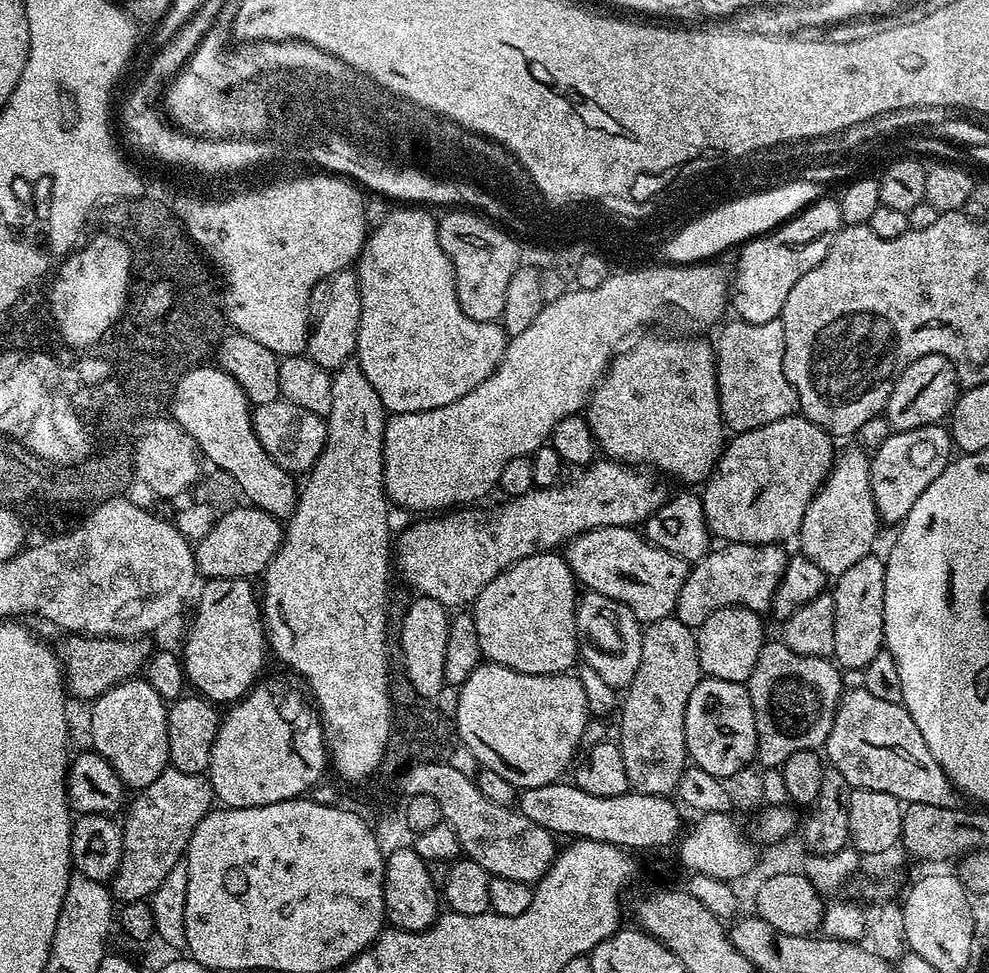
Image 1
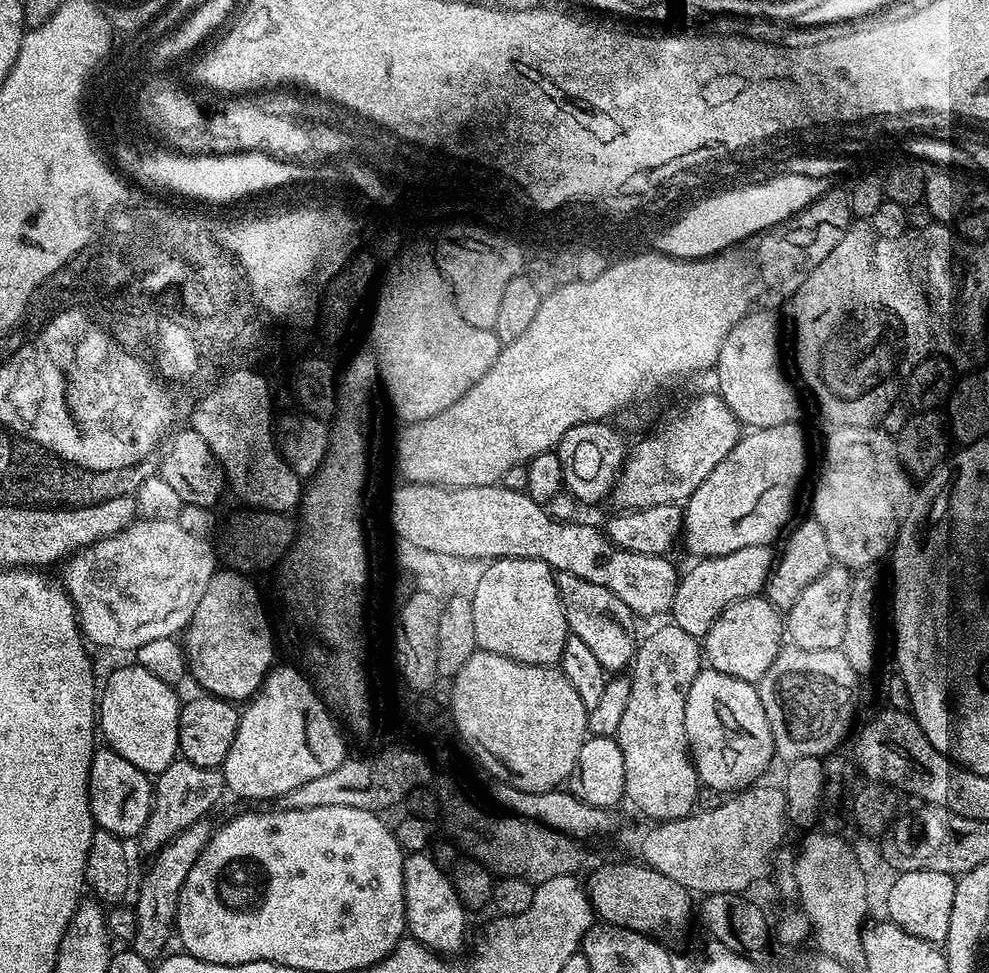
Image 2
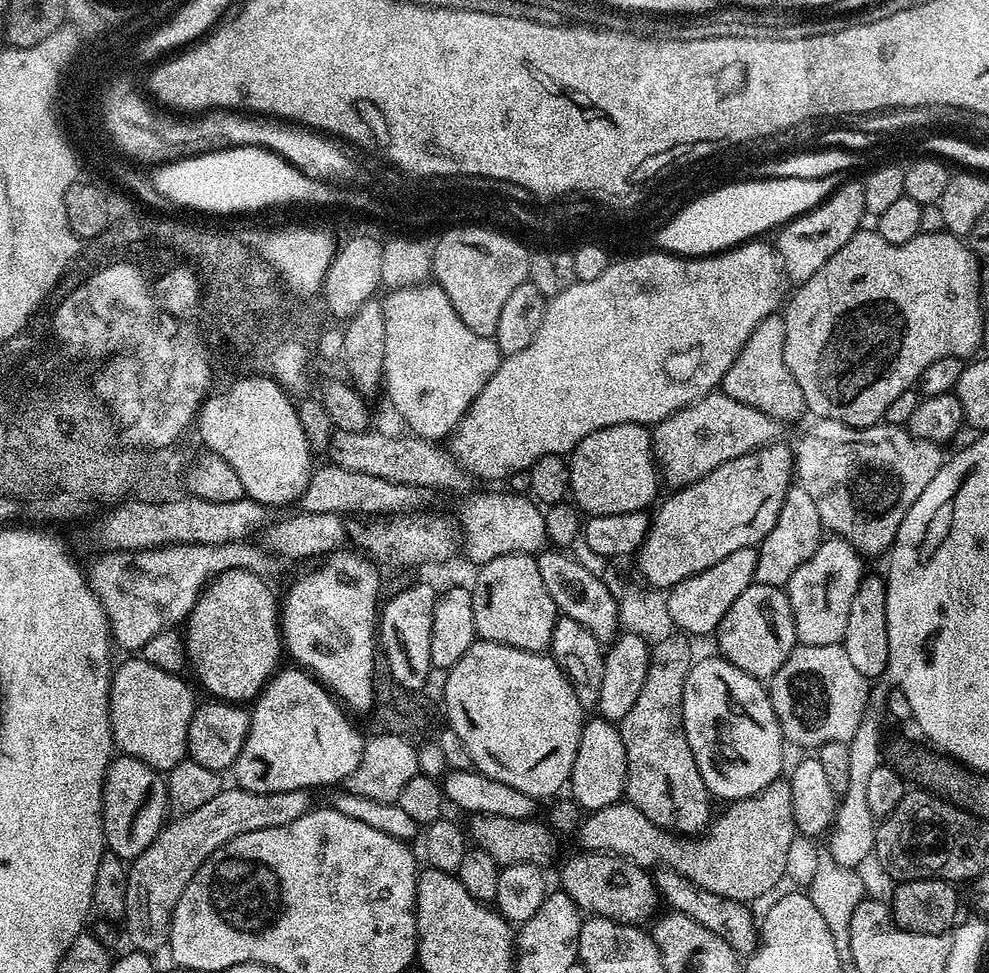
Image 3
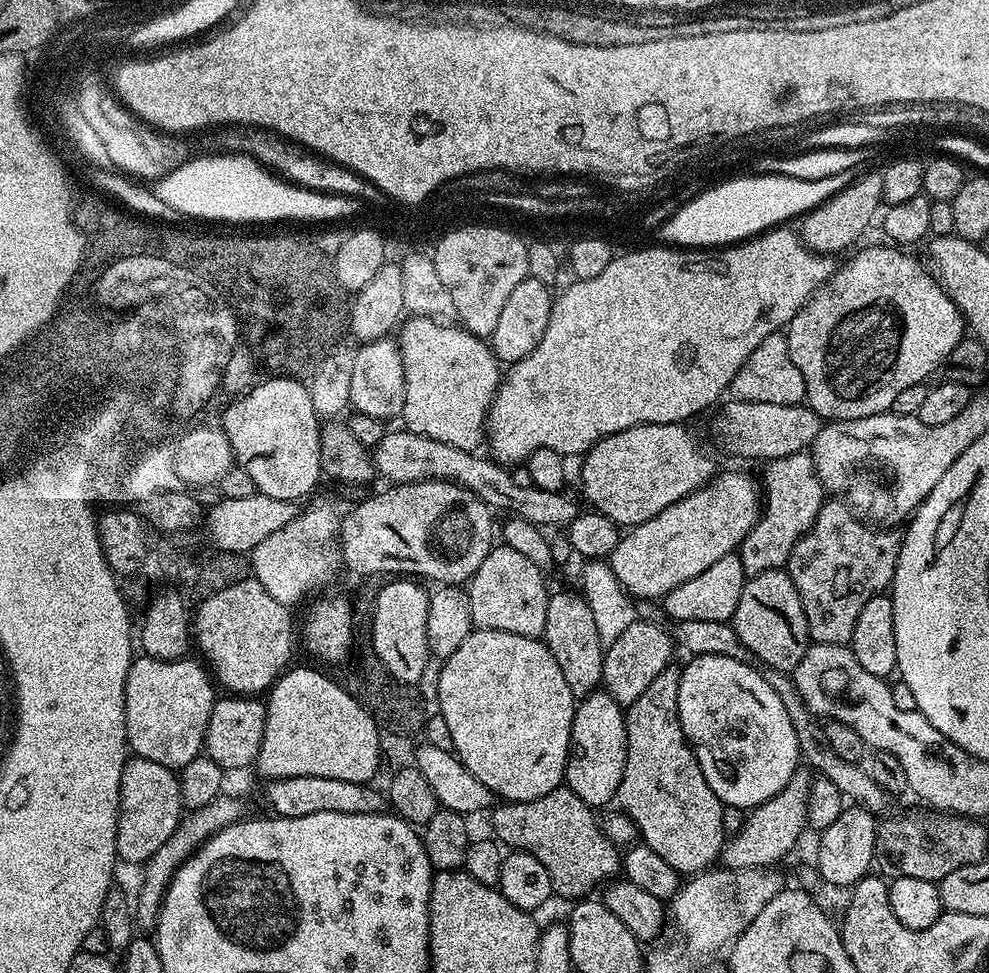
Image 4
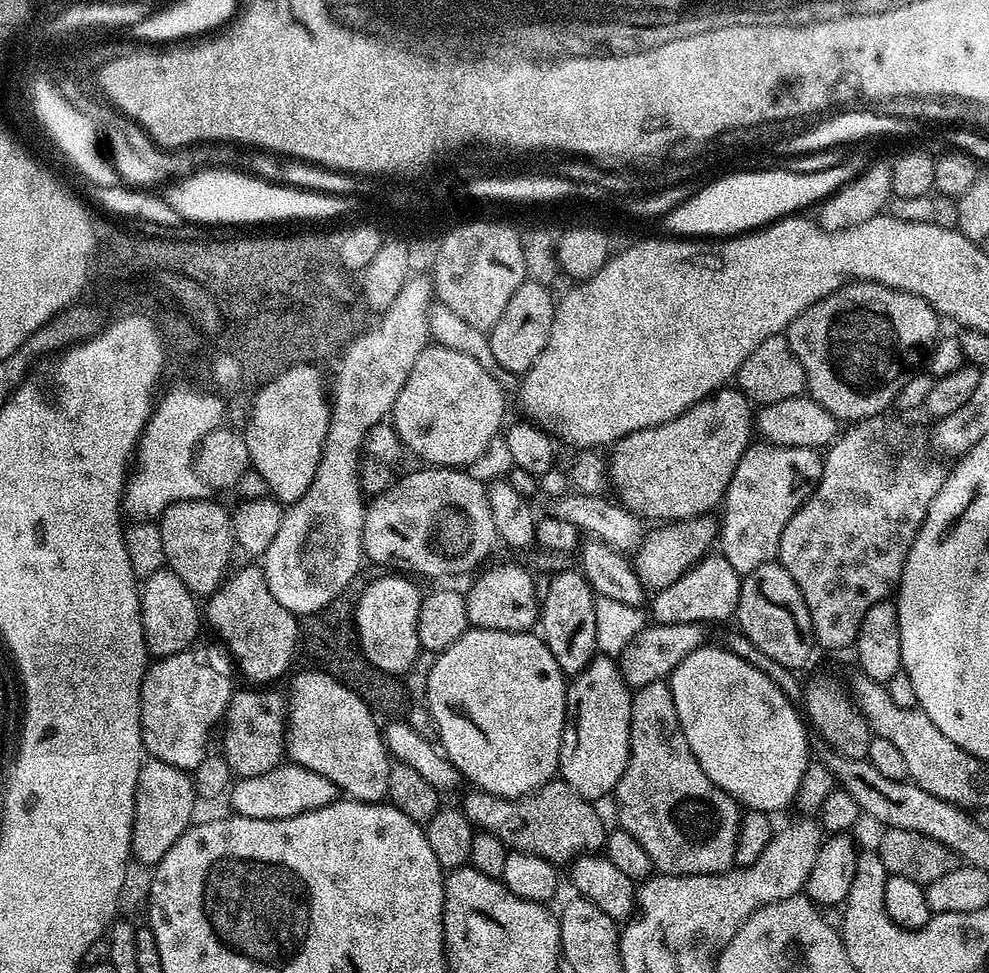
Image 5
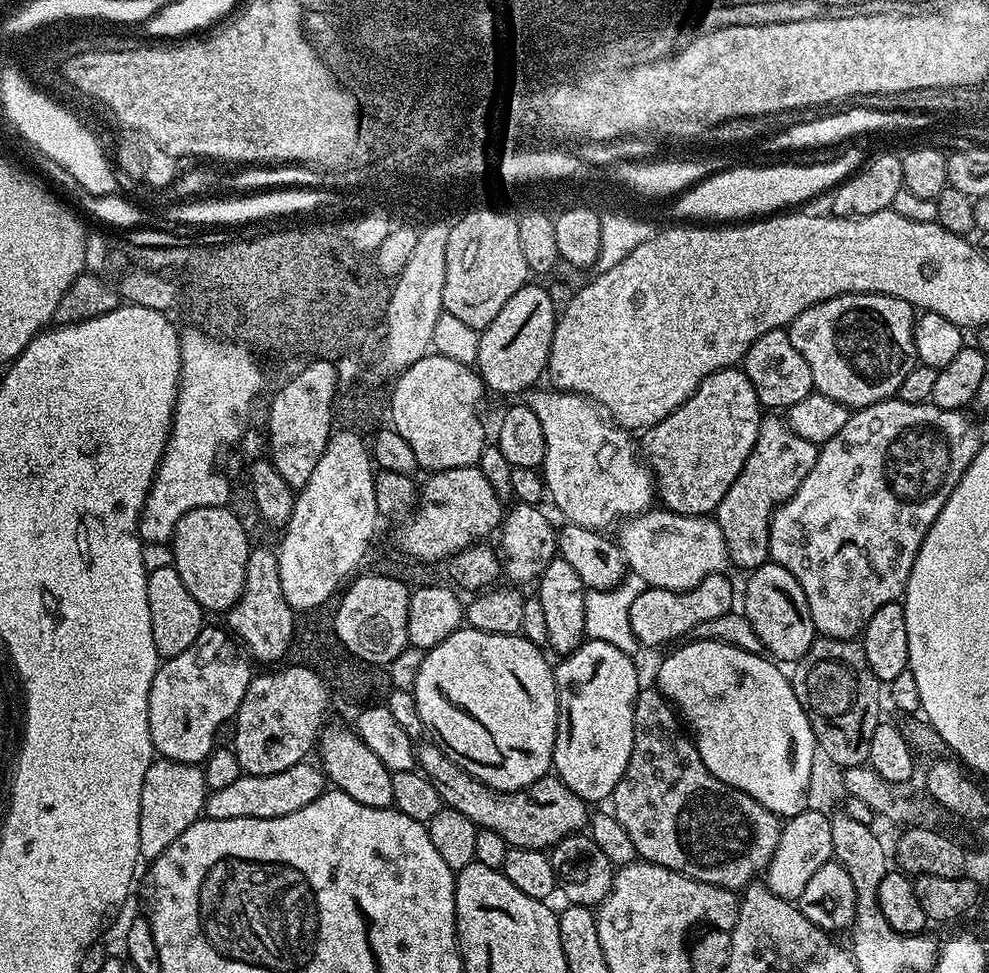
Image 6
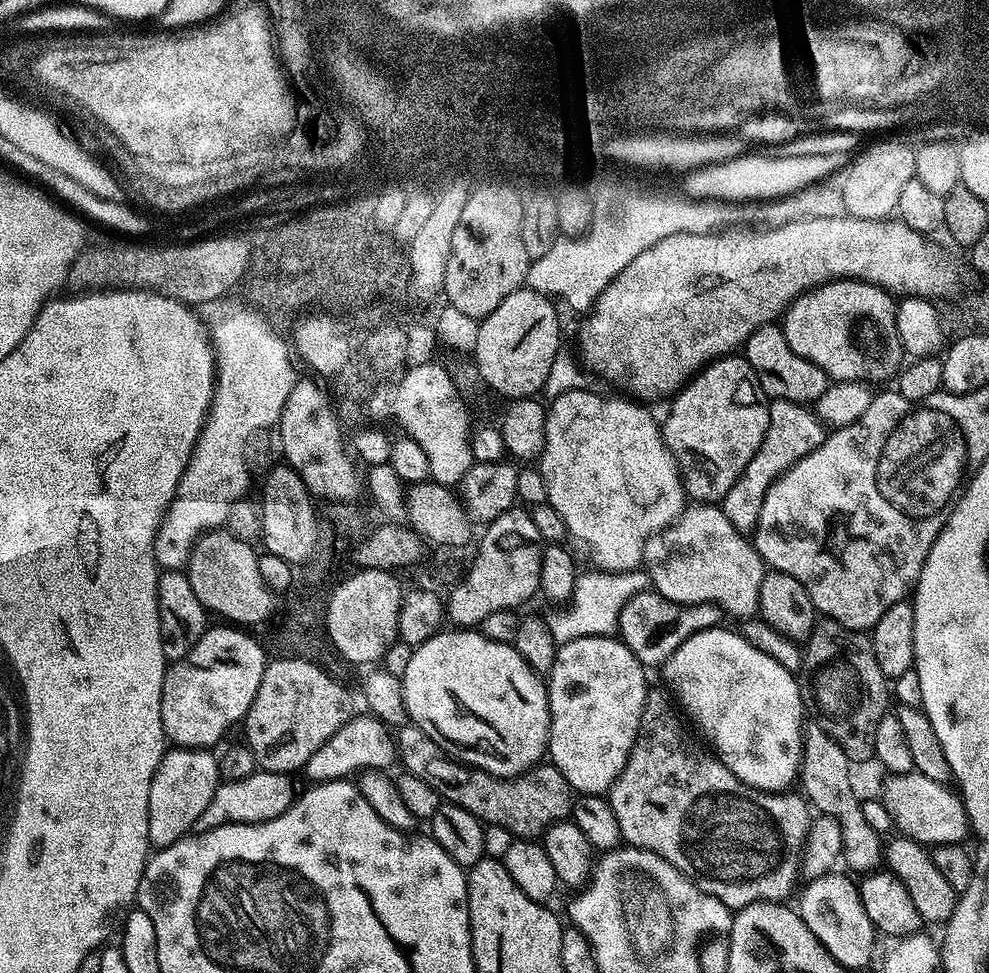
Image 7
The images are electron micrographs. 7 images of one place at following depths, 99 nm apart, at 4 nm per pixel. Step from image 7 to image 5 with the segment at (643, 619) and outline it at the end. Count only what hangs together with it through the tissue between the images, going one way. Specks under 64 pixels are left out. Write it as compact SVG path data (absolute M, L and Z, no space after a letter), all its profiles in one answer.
M708 554L684 572L680 578L659 589L651 597L651 619L658 624L690 622L701 626L709 626L708 624L714 623L715 620L731 621L735 617L738 606L741 579L734 566L730 566L730 562L726 562L724 556Z

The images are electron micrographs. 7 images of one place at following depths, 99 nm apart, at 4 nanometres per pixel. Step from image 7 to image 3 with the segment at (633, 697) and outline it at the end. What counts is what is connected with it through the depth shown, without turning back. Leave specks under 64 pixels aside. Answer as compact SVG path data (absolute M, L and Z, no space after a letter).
M585 719L584 729L578 742L578 754L574 758L572 767L571 799L581 809L597 812L602 810L602 806L617 803L625 795L627 783L626 746L620 737L619 727L610 720Z

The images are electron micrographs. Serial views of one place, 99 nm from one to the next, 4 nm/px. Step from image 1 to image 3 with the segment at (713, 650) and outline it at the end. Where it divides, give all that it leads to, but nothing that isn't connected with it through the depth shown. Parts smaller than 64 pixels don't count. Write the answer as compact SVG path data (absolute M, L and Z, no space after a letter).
M752 583L738 594L734 606L726 610L722 622L716 628L714 641L720 647L719 655L738 670L764 682L782 670L782 662L790 658L797 646L794 630L794 610L790 610L790 598L784 588Z

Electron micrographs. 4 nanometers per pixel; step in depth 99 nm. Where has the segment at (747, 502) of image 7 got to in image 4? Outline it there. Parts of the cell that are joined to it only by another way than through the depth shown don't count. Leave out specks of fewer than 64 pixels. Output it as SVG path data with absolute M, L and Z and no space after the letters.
M808 452L786 454L786 458L774 458L763 465L764 484L762 480L762 507L756 524L746 534L738 549L745 577L757 576L766 570L783 569L787 565L790 554L797 542L812 528L812 523L818 518L820 508L826 499L816 467Z

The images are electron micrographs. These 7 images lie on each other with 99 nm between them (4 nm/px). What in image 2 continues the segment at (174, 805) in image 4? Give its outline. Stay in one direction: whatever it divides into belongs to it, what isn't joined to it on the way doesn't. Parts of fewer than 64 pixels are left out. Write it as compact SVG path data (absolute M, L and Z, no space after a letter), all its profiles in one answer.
M107 746L97 747L92 754L90 774L88 775L88 801L92 811L93 825L97 829L117 836L123 842L130 841L131 836L132 839L139 837L140 831L146 826L146 818L150 818L153 787L153 781L145 772L138 770L136 766L130 766L130 762L126 762L114 749Z

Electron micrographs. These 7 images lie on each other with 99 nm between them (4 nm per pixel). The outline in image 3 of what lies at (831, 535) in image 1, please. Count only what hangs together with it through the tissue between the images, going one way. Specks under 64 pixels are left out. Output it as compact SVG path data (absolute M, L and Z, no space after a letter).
M817 419L812 423L816 424L810 425L804 437L794 444L794 476L799 487L804 488L814 506L818 506L820 523L831 535L850 542L865 558L887 553L898 534L898 526L902 526L902 518L906 518L910 506L918 502L918 494L930 486L934 474L944 465L946 452L937 441L919 440L899 424L881 422L868 428L855 428L837 420Z

